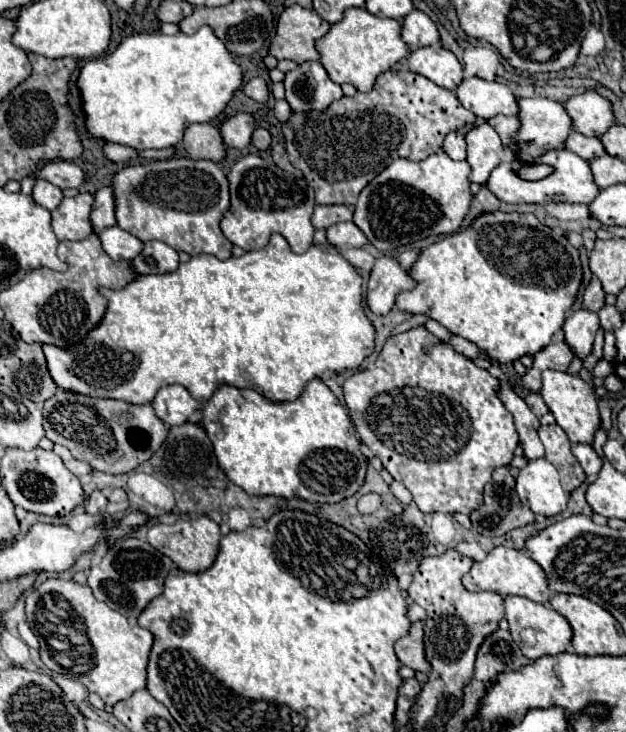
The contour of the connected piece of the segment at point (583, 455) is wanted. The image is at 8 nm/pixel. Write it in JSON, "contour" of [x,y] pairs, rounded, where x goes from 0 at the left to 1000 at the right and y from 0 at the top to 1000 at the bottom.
{"contour":[[[917,607],[914,620],[927,631],[927,637],[930,637],[930,642],[933,642],[933,648],[939,653],[946,653],[946,650],[952,650],[958,645],[962,628],[958,628],[958,623],[952,620],[952,615],[942,607]]]}

